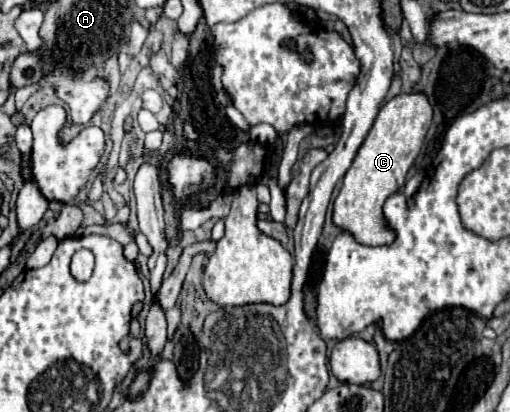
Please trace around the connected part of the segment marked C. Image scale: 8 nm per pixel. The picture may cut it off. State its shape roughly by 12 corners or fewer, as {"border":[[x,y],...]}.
{"border":[[398,94],[344,174],[332,222],[392,242],[382,204],[422,150],[432,106]]}

